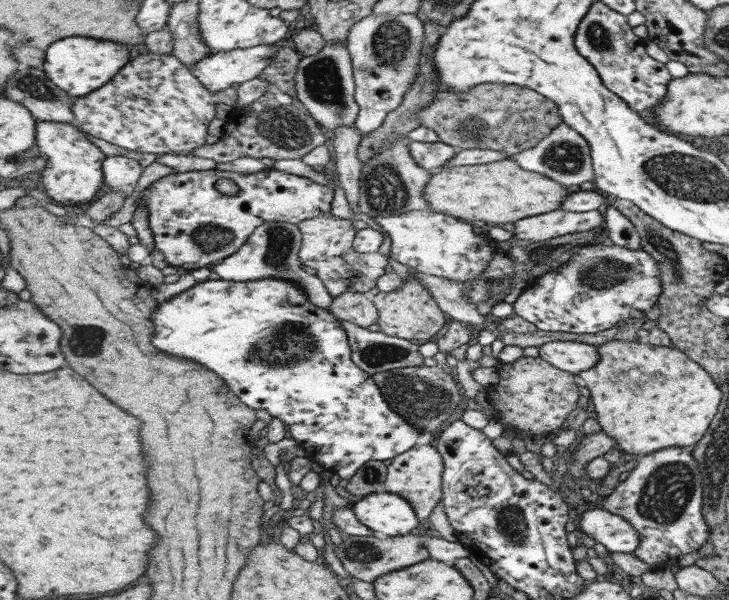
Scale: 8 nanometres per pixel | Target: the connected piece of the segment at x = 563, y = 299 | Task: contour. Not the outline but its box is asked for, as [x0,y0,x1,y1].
[513,241,662,333]

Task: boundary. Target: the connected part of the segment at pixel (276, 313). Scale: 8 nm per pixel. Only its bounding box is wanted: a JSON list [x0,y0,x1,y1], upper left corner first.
[154,277,428,481]

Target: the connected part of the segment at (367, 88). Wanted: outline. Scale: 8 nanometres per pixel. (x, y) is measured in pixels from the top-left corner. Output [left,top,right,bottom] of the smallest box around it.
[348,14,425,136]

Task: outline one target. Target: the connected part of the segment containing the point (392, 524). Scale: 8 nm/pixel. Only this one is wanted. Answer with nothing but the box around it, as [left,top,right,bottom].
[352,493,425,536]

